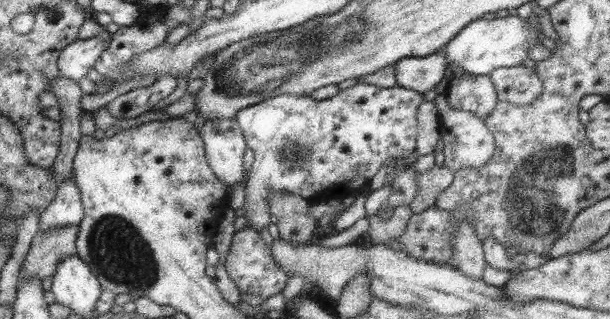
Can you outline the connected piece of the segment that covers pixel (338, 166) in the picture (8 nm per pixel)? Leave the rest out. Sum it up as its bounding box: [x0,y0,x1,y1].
[233,83,423,232]

